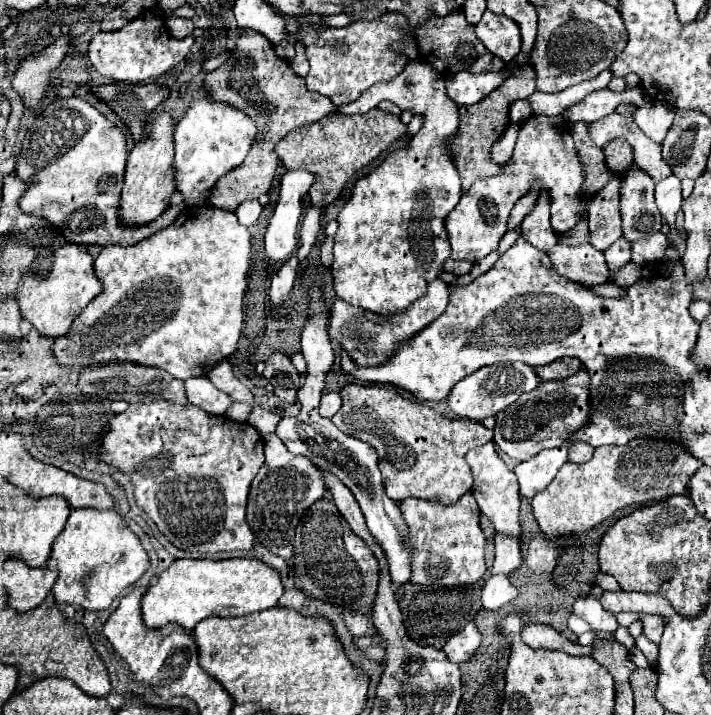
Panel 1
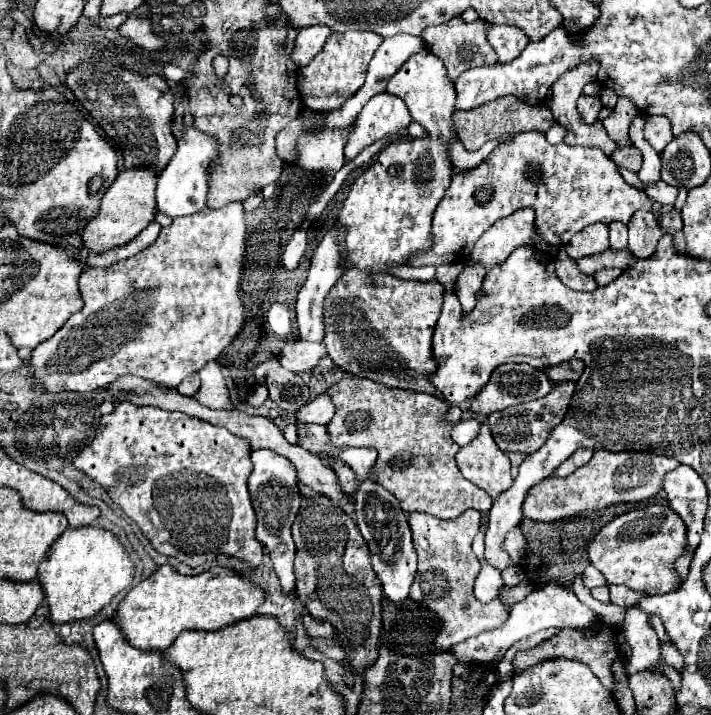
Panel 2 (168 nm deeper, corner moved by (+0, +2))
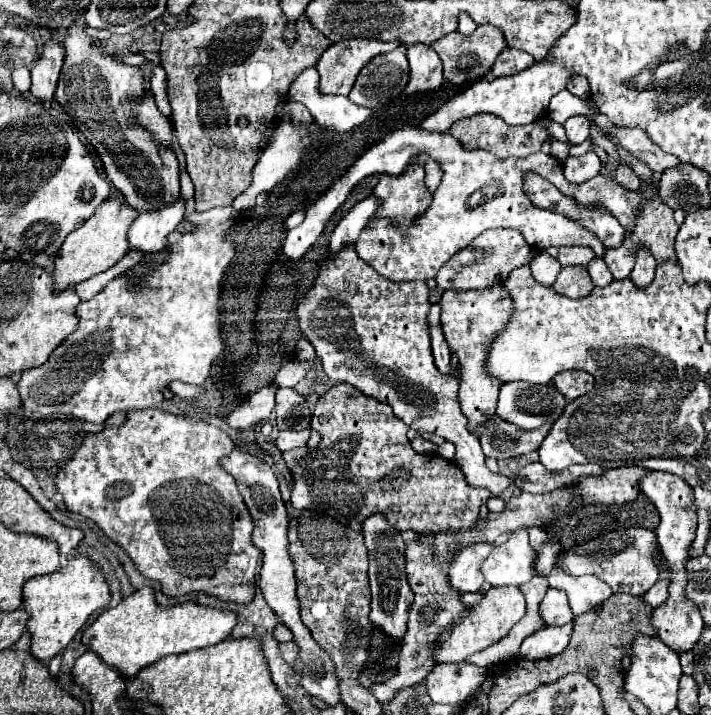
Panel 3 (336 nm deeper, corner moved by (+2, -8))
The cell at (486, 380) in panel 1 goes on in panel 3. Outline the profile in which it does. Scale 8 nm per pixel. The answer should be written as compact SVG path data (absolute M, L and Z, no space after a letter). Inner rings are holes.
M506 382L500 388L496 416L516 424L518 428L538 428L544 422L554 422L564 412L564 396L548 384Z

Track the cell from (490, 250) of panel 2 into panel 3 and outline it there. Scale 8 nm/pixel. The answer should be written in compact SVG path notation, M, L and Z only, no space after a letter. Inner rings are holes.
M486 230L462 254L456 254L442 266L436 276L436 284L442 290L478 290L490 288L506 280L510 270L518 266L526 266L532 260L532 248L526 238L518 230Z

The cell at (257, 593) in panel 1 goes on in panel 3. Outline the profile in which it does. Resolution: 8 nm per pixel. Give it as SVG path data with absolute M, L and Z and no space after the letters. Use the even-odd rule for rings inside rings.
M152 586L136 590L132 596L124 598L118 606L106 608L86 630L82 642L102 656L106 664L112 664L124 676L134 676L146 666L152 666L168 654L190 652L196 648L206 648L230 638L238 622L236 612L200 606L196 600L186 600L174 606L160 606Z

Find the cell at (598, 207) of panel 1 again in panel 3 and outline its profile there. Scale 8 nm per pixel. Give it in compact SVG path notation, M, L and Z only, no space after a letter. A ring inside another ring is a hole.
M562 246L562 248L550 248L546 250L550 256L554 256L562 266L588 266L596 256L596 252L588 246Z

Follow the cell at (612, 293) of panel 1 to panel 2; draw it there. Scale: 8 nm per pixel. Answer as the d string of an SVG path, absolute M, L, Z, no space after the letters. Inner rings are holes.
M560 248L556 252L556 274L558 278L572 290L582 290L582 292L592 292L598 284L594 282L592 276L588 274L582 274L578 268L576 268L576 262L564 252L564 248Z

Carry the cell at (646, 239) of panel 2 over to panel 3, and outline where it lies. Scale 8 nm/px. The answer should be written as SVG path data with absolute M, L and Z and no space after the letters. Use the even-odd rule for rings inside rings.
M640 248L636 250L636 264L634 264L634 270L630 274L632 282L640 288L644 288L646 284L652 282L654 278L654 270L656 270L656 260L652 256L652 252L648 248Z

